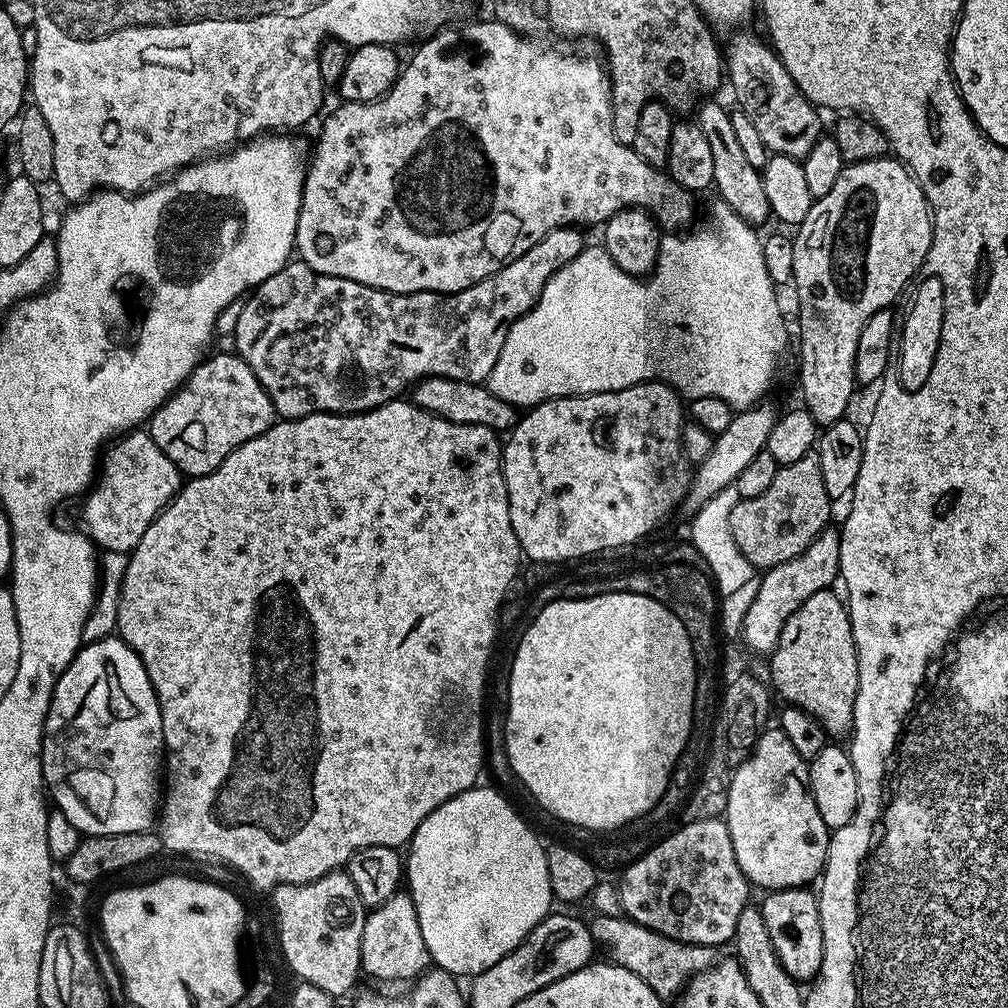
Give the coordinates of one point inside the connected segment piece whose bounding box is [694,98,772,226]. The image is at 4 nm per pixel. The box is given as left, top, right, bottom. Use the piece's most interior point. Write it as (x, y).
(739, 185)

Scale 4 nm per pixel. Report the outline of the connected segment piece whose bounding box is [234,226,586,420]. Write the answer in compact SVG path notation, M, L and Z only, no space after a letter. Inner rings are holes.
M576 226L550 230L538 243L530 246L530 250L526 250L522 255L509 260L494 274L482 278L474 286L470 286L461 292L387 292L374 286L362 286L362 282L318 274L310 265L303 262L289 262L285 264L282 270L278 270L273 276L262 281L243 301L243 304L245 303L244 309L236 316L235 355L242 357L246 366L250 366L250 370L254 370L258 382L262 382L270 402L276 407L277 417L285 420L297 420L315 412L335 412L337 414L369 412L372 408L377 408L397 399L403 393L400 391L404 387L407 389L409 386L415 385L417 380L424 380L428 376L445 376L455 380L469 380L475 384L484 384L488 375L494 370L494 362L498 362L498 354L502 354L502 346L508 333L508 326L514 323L518 317L525 316L535 306L536 300L549 278L563 264L578 258L580 251L586 247L586 240L580 232L583 231Z

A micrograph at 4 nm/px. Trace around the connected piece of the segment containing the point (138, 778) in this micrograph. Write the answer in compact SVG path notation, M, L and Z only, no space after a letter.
M119 638L85 643L77 652L70 666L58 678L56 689L50 702L48 717L44 723L44 741L40 744L40 765L44 771L44 782L47 795L51 803L59 812L66 814L66 818L84 836L109 836L110 834L130 834L131 832L147 832L157 823L158 809L162 804L162 761L165 759L166 749L162 734L162 714L158 706L158 698L150 678L146 674L144 664L139 654Z

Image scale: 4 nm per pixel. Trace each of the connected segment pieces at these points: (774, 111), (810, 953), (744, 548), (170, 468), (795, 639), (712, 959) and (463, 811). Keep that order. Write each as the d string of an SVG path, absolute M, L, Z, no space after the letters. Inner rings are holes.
M740 32L729 38L728 45L723 45L727 83L728 80L732 83L736 91L735 103L750 118L769 153L803 158L822 135L821 113L817 105L800 93L775 51L761 40L748 32Z
M811 887L777 888L769 891L764 901L758 904L766 930L770 930L770 942L793 980L797 982L815 981L820 975L822 954L824 953L824 935L820 921L820 901Z
M813 450L802 454L798 462L783 465L778 474L774 474L774 482L770 482L770 487L763 494L758 494L758 498L737 499L734 510L730 510L730 534L734 534L738 550L749 560L753 569L767 570L800 556L806 546L814 542L817 534L829 527L828 515L832 512L832 504L826 494L826 482L822 482L819 451Z
M144 430L129 431L103 453L98 479L82 500L83 531L97 549L131 553L138 546L142 534L146 534L150 522L158 518L158 514L175 498L181 487L180 469L170 462L170 458L166 458L152 435Z
M825 590L818 594L810 594L810 598L806 598L806 602L802 602L802 606L798 606L798 610L794 610L790 618L786 618L776 647L770 653L772 659L770 684L777 697L780 695L784 702L806 710L811 716L818 718L818 722L822 722L829 737L840 738L836 736L852 731L854 702L858 694L858 658L845 601L839 595L836 597L834 593L835 591Z
M597 916L590 920L592 938L597 945L608 948L615 963L621 964L630 974L638 974L654 994L661 998L675 998L684 990L684 985L702 970L712 967L718 959L717 949L711 944L687 944L669 936L658 934L627 916Z
M471 788L431 812L406 848L406 891L414 902L431 963L457 978L471 978L519 946L553 911L547 857L545 845L540 845L527 822L492 788Z

